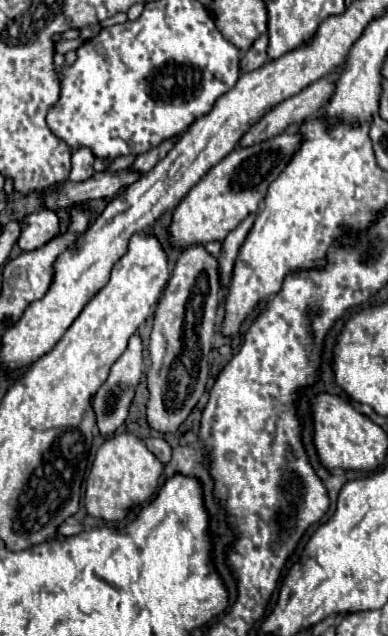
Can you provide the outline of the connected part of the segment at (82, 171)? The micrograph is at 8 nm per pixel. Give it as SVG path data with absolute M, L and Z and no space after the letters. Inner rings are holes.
M76 148L72 152L72 170L70 170L70 180L74 182L84 182L94 174L94 154L90 148Z

